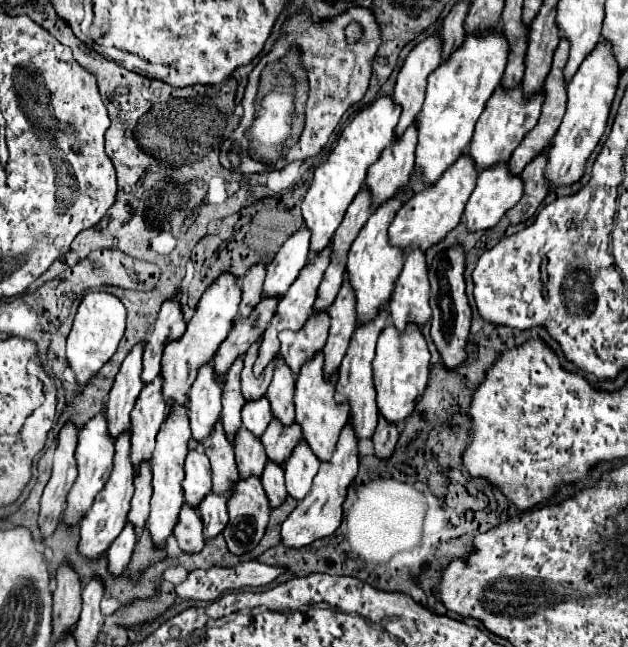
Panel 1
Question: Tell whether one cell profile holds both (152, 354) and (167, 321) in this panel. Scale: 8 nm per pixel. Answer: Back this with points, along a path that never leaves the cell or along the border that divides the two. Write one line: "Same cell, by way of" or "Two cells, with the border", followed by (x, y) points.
Same cell, by way of (154, 338)

